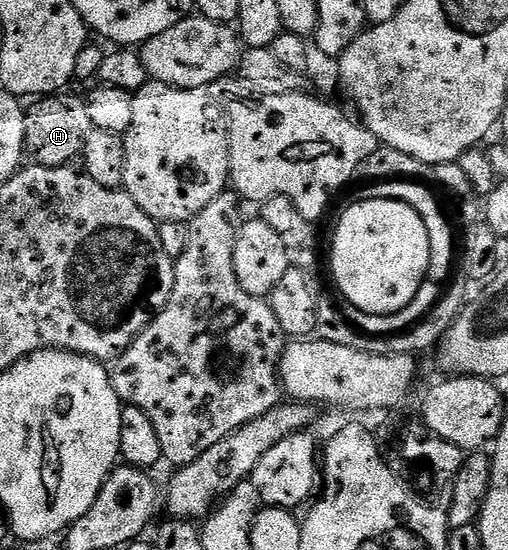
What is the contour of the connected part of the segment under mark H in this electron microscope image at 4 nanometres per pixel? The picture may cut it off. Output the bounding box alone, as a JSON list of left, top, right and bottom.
[24,91,92,167]

